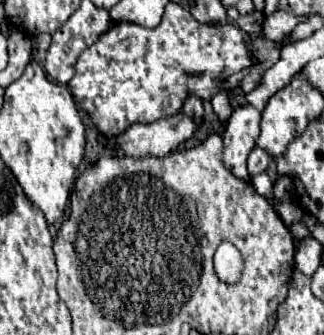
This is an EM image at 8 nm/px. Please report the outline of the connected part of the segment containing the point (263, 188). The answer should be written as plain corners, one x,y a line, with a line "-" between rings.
263,172
263,174
257,174
257,176
253,176
253,178
251,178
251,182
253,182
255,190
257,190
261,196
265,196
265,198
269,198
269,200
271,200
273,182
269,180
269,176
267,176
265,172

